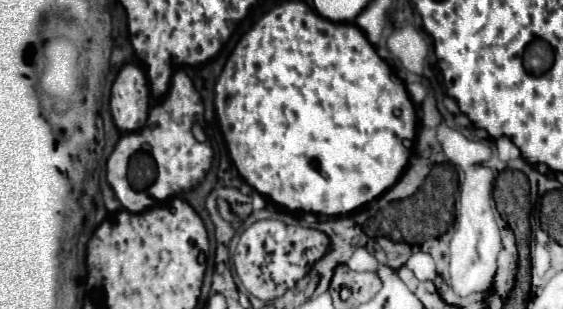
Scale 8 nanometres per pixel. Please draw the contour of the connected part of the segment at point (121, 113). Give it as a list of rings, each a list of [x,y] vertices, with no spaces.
[[[126,64],[112,84],[110,112],[122,132],[140,132],[150,108],[150,90],[144,70],[138,64]]]

